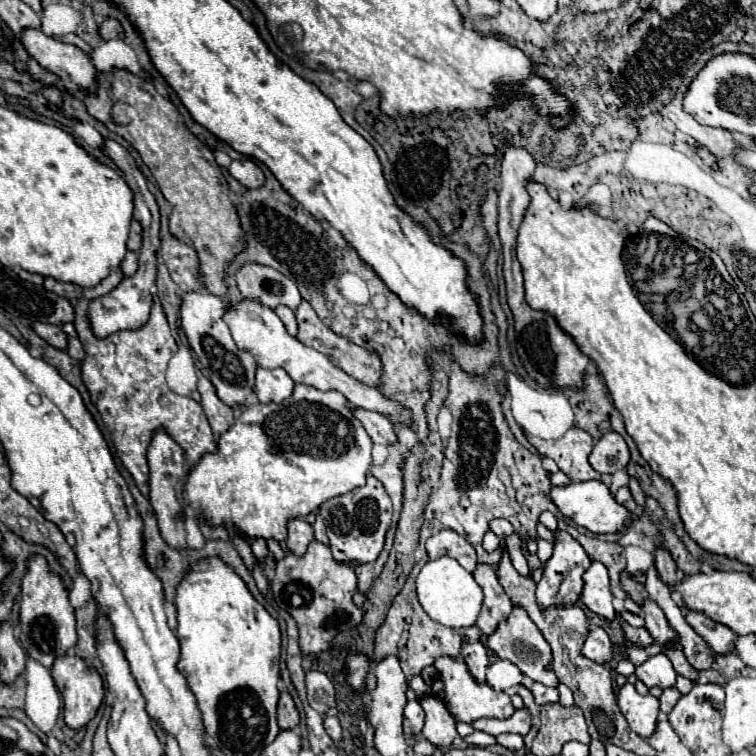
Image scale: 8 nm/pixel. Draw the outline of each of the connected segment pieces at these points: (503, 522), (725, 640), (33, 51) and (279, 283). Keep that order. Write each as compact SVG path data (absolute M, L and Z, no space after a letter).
M493 519L491 523L489 523L489 529L503 541L507 535L511 535L513 533L513 527L511 527L511 523L507 521L507 519Z
M685 613L685 619L715 653L727 653L733 649L735 635L731 629L725 629L725 625L717 625L715 621L709 621L709 617L701 617L701 613Z
M27 29L21 41L29 55L35 57L45 71L55 73L59 79L65 83L69 81L79 89L93 89L93 81L97 81L97 69L79 47L47 37L39 29Z
M247 263L235 273L235 279L243 297L257 297L257 301L261 301L261 305L269 305L269 309L287 305L295 311L301 303L297 285L271 267Z

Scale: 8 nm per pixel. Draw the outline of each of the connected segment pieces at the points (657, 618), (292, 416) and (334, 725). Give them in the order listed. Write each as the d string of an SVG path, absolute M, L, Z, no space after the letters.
M645 599L645 605L641 605L641 609L645 613L645 627L653 635L655 643L663 645L669 639L677 639L677 633L669 627L669 623L667 623L661 607L653 599Z
M299 385L295 389L295 395L297 395L297 401L289 399L285 403L269 403L269 405L261 405L261 403L255 403L251 407L245 407L243 413L235 419L235 423L219 437L217 441L217 451L213 453L205 453L201 457L201 461L187 473L185 481L183 481L183 487L181 487L181 501L183 501L183 507L185 509L193 509L197 519L199 521L209 521L209 525L217 525L217 527L225 527L225 529L233 529L237 531L241 537L245 539L275 539L275 541L285 541L287 537L287 523L297 517L297 519L303 519L305 515L309 515L311 511L315 511L323 501L331 499L331 497L337 497L337 495L345 495L349 491L353 491L355 487L361 487L365 485L365 475L369 471L369 465L371 465L371 439L367 435L367 431L363 429L363 425L353 417L351 413L351 403L337 391L319 391L319 389L313 389L311 385Z
M325 717L325 731L327 735L338 742L341 739L341 725L339 725L339 719L337 717Z

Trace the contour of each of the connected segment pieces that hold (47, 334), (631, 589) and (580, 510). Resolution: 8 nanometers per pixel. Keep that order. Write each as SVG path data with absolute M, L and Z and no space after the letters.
M35 323L33 325L35 333L45 339L49 345L53 345L55 349L67 351L67 335L63 333L63 329L59 325L49 325L49 323Z
M623 571L623 573L621 573L621 585L623 585L623 589L627 591L627 595L629 595L633 601L643 603L643 599L645 599L643 585L637 585L637 583L631 579L631 575L629 575L627 571Z
M583 481L583 483L571 483L567 487L553 487L549 497L565 517L573 519L579 527L585 527L591 533L621 533L629 527L633 517L629 509L625 509L625 505L613 499L609 487L601 481Z

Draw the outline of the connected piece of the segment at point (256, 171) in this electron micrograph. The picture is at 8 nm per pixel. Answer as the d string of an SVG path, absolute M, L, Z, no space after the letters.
M241 159L241 161L233 161L229 165L229 175L233 179L237 179L241 185L245 185L247 189L257 189L263 185L265 175L263 171L249 159Z

